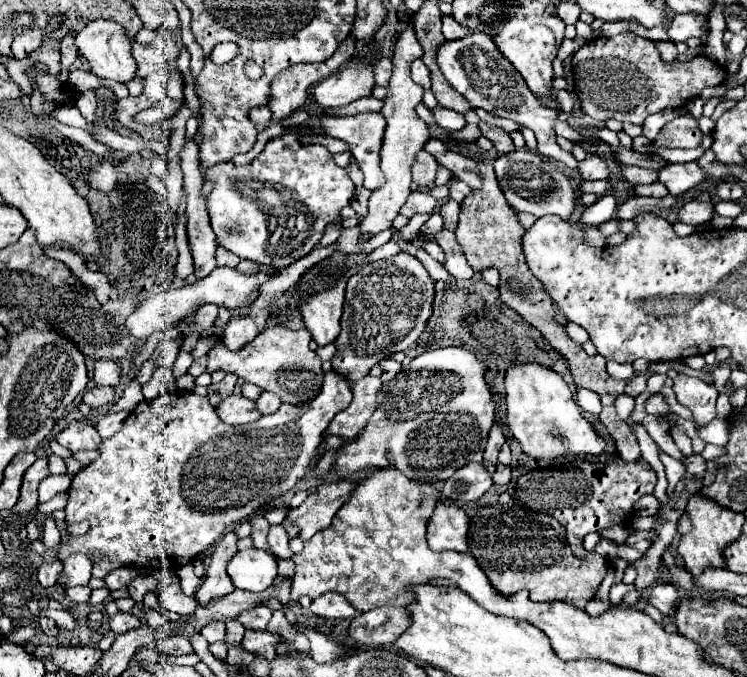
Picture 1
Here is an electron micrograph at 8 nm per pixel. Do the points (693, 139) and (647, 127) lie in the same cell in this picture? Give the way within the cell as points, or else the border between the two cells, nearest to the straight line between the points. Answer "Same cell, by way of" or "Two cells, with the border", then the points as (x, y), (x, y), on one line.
Two cells, with the border (654, 141), (658, 137), (660, 130), (662, 130), (662, 128), (668, 122), (671, 122), (674, 118), (677, 118), (681, 115)

